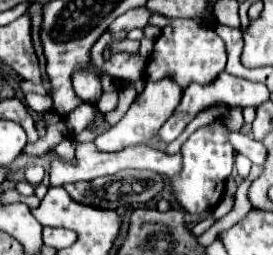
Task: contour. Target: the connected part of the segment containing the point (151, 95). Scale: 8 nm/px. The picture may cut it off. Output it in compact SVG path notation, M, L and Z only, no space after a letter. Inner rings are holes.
M146 82L144 92L138 94L138 98L132 102L132 106L122 116L122 120L118 124L114 124L108 132L100 134L94 144L100 150L108 150L108 152L116 152L116 150L122 150L128 146L146 144L148 140L152 140L158 134L162 124L170 118L170 114L178 106L180 98L182 98L182 90L178 90L178 86L174 86L172 82Z

